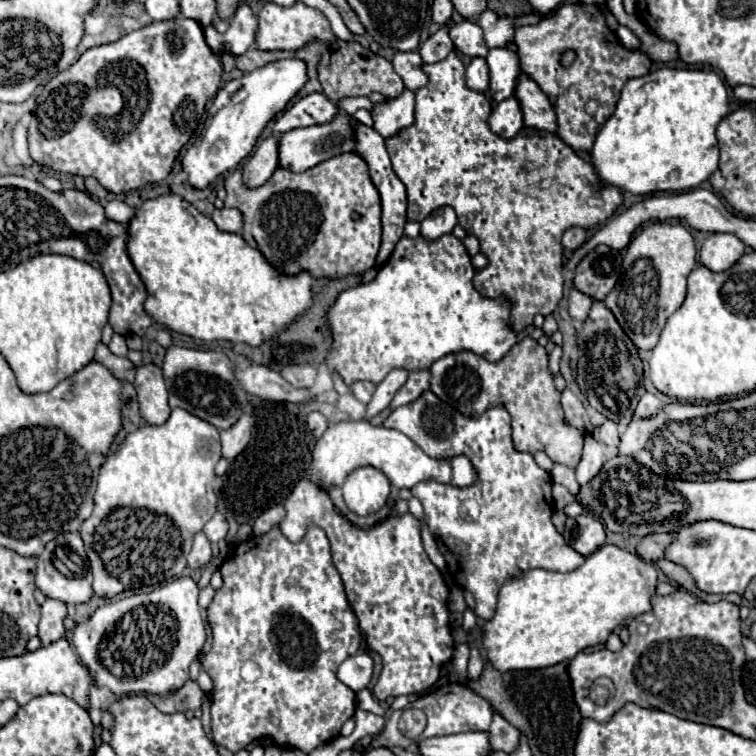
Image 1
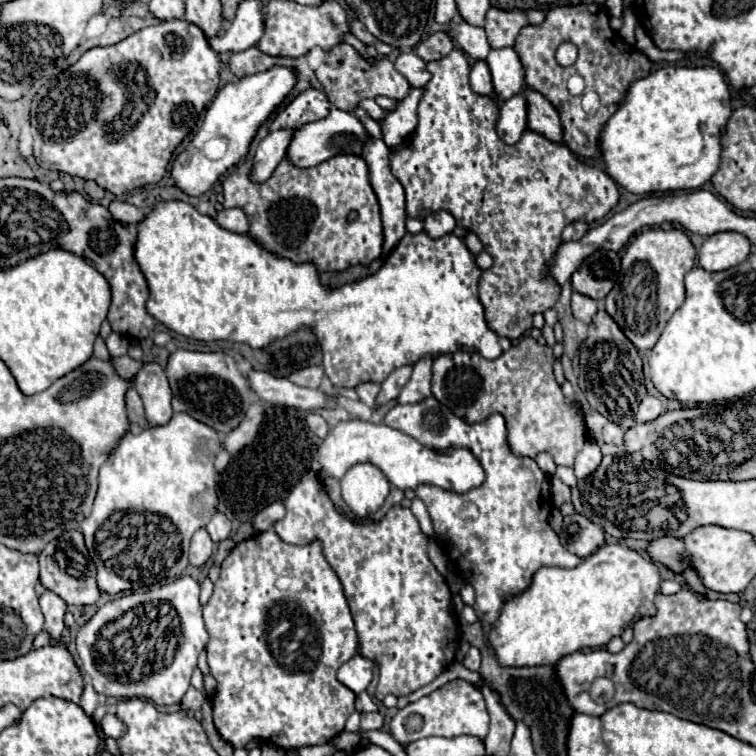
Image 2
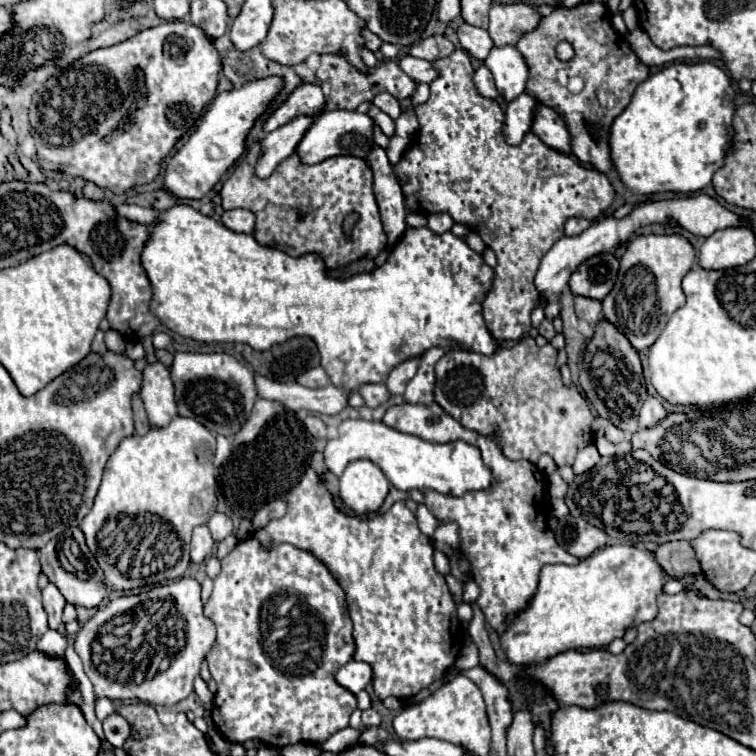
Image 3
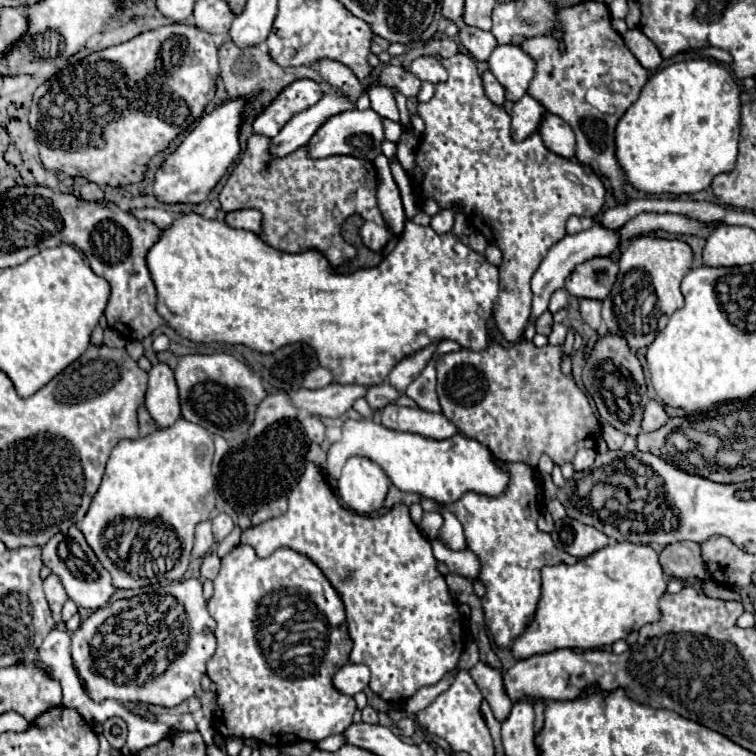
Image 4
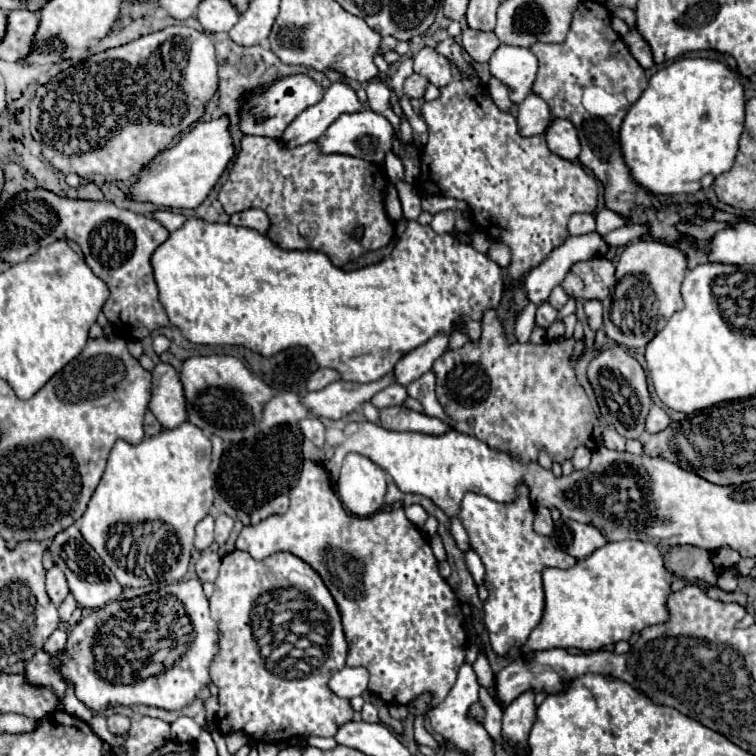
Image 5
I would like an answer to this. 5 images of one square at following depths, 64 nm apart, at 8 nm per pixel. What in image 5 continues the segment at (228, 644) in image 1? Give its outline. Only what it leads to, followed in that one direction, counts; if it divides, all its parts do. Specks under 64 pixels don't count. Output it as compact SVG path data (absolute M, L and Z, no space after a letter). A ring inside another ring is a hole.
M234 550L222 558L220 574L214 582L214 594L210 596L212 618L220 628L220 650L210 664L210 678L218 686L218 730L222 734L244 732L254 740L280 744L300 736L334 736L340 724L352 720L354 710L350 700L340 700L330 688L330 676L346 666L348 642L344 638L340 610L332 598L320 574L304 560L290 552L276 552L260 562L252 560L248 552ZM296 588L304 596L310 596L310 612L318 618L314 622L328 622L328 638L322 630L316 630L316 646L308 650L292 650L292 670L286 668L278 674L268 670L266 660L260 654L260 646L252 636L252 610L256 600L270 590Z

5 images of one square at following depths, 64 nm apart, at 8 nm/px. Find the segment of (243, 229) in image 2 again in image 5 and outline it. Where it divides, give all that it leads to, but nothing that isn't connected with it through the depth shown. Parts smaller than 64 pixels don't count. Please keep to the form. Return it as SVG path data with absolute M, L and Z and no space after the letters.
M250 208L250 210L244 210L244 212L232 214L230 216L230 224L232 226L252 228L252 230L256 230L260 234L264 234L270 228L270 220L268 220L266 212L264 210L256 210L256 208Z

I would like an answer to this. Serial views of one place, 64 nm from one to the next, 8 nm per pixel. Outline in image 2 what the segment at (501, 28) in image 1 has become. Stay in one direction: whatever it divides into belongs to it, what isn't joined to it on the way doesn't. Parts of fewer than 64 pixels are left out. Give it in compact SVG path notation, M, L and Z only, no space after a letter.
M490 8L486 12L486 36L492 48L506 48L506 46L514 46L514 40L520 32L522 26L526 26L526 14L522 10L498 10L498 8Z

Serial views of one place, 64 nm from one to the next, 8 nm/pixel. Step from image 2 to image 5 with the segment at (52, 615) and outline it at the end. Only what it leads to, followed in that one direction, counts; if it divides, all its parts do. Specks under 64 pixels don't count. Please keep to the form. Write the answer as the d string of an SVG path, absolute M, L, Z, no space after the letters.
M52 566L48 572L46 572L46 592L52 600L52 604L56 604L56 608L64 602L64 598L68 596L68 584L66 584L66 578L62 574L62 570L58 570L56 566Z

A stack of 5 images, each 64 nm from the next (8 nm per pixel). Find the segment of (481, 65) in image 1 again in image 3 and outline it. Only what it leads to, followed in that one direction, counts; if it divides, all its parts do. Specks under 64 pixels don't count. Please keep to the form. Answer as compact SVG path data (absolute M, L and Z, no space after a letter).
M482 64L480 68L476 68L474 72L474 84L476 84L476 90L486 96L486 98L498 98L498 90L494 86L494 80L492 80L492 74L488 72L488 68Z

